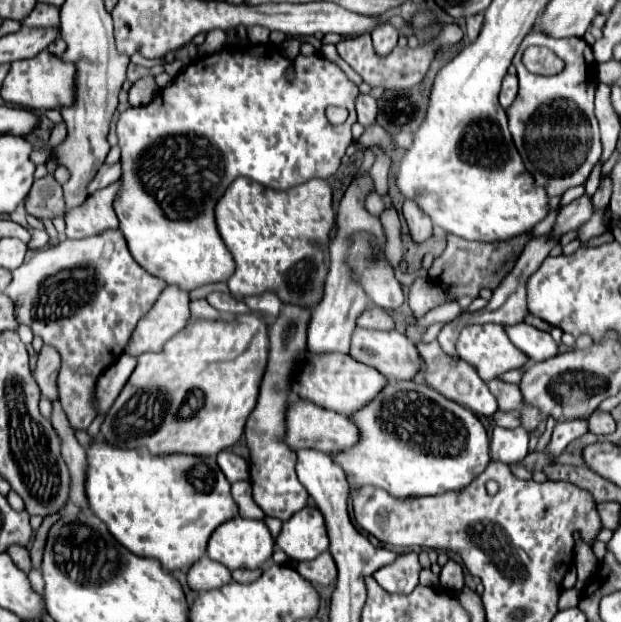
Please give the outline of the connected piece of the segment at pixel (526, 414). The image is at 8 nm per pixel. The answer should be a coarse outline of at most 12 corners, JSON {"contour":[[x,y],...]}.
{"contour":[[525,405],[523,413],[523,427],[533,431],[539,421],[541,413]]}

